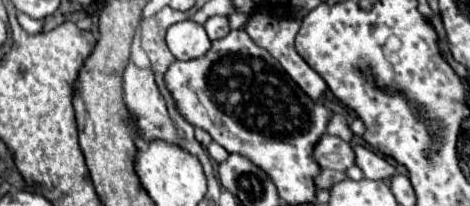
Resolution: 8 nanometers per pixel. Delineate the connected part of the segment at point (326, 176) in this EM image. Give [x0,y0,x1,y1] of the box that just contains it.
[315,168,347,190]

